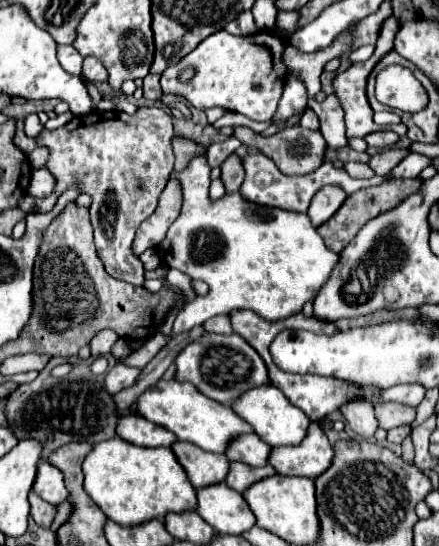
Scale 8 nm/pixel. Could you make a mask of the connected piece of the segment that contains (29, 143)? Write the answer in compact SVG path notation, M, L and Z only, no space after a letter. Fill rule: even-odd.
M17 120L16 122L16 145L20 145L20 149L24 149L26 155L30 155L36 149L36 137L28 137L24 133L24 120Z

